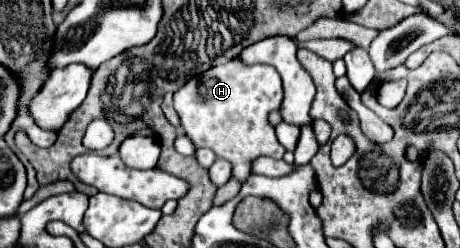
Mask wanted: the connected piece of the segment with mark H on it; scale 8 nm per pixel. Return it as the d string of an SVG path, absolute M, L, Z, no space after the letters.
M238 58L188 80L174 94L174 108L182 120L184 132L192 138L196 148L212 148L218 158L228 158L234 168L232 174L240 182L250 176L248 164L252 164L256 156L284 156L286 150L268 124L268 114L280 108L280 104L282 82L276 68L264 64L246 66L240 64Z

